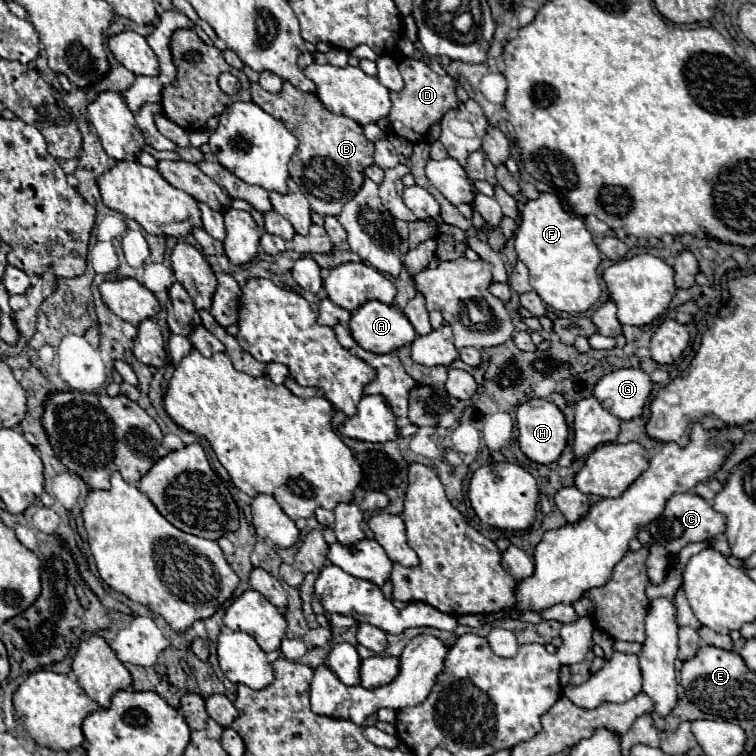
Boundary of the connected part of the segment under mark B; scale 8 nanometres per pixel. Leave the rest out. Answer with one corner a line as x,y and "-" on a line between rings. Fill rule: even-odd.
288,81
278,95
264,91
258,83
252,83
250,91
256,105
282,121
286,129
298,137
300,145
290,159
290,177
300,191
304,191
310,209
322,217
338,215
344,203
352,201
356,191
360,191
364,183
364,169
374,163
374,143
364,137
362,125
350,117
330,113
320,99
316,99
316,95
302,93

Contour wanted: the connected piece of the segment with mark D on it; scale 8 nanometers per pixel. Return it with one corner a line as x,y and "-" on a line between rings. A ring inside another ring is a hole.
402,59
400,73
404,77
404,89
400,93
390,93
392,107
388,113
388,121
396,135
404,137
410,143
418,143
422,141
432,123
438,123
448,109
458,105
454,79
450,75
440,77
424,61
414,61
414,59

